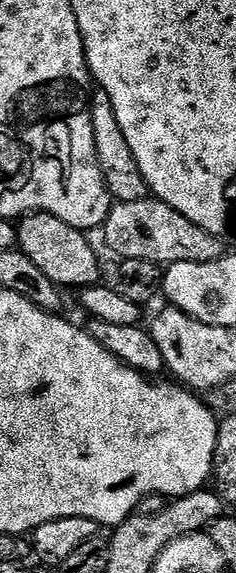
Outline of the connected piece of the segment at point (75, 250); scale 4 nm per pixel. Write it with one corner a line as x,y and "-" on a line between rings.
31,213
20,218
16,248
27,255
27,259
31,259
31,263
35,263
35,267
39,267
39,271
43,271
43,275
47,275
47,279
51,279
58,287
96,285
102,280
101,265
97,262
92,243
85,237
88,236
82,230
63,223
63,219
55,219
55,215

